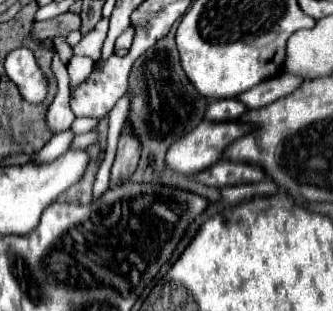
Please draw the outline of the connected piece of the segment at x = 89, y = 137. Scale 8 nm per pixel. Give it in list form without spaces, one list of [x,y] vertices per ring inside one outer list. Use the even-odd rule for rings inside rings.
[[[90,131],[90,133],[86,133],[86,135],[76,135],[74,137],[74,141],[72,141],[72,145],[70,145],[70,149],[74,151],[74,149],[86,149],[88,145],[92,145],[96,141],[96,135]]]

